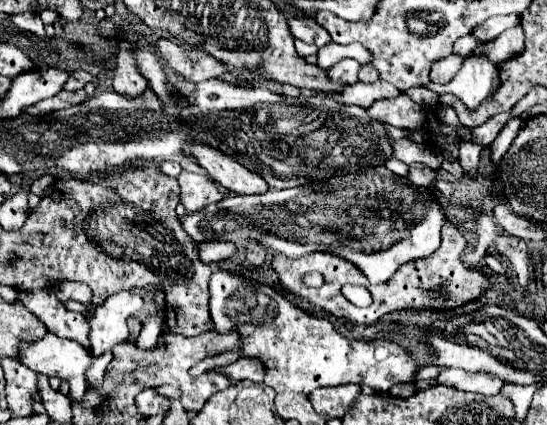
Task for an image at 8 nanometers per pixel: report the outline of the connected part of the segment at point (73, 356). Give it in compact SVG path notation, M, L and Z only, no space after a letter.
M46 334L42 340L34 342L32 346L30 344L22 344L22 356L20 356L20 362L24 366L28 366L30 370L34 372L40 372L40 374L46 374L46 376L58 376L62 380L68 380L70 384L70 396L74 400L82 398L82 394L86 392L86 370L90 368L90 352L74 342L74 340L66 340L66 338L58 338L56 334Z

